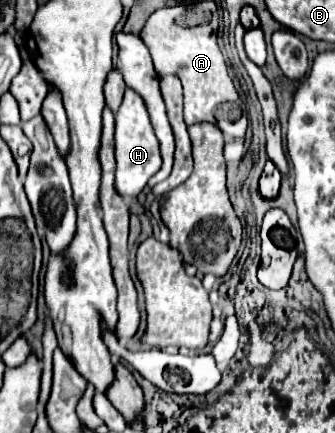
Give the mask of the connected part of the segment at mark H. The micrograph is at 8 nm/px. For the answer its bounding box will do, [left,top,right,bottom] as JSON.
[116,88,160,198]

